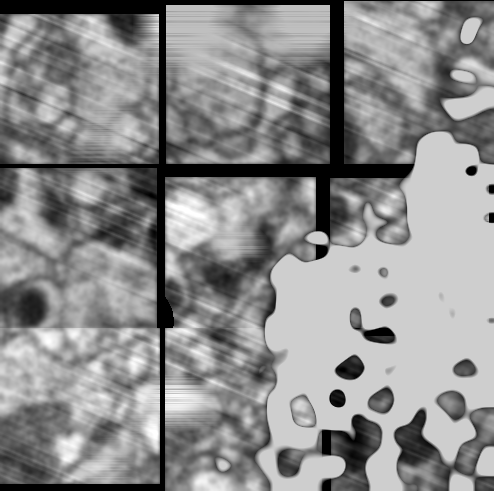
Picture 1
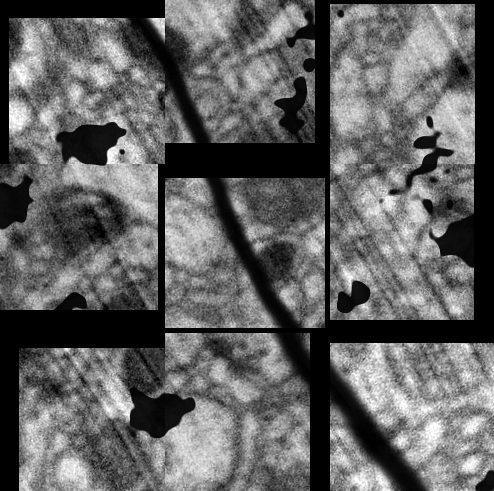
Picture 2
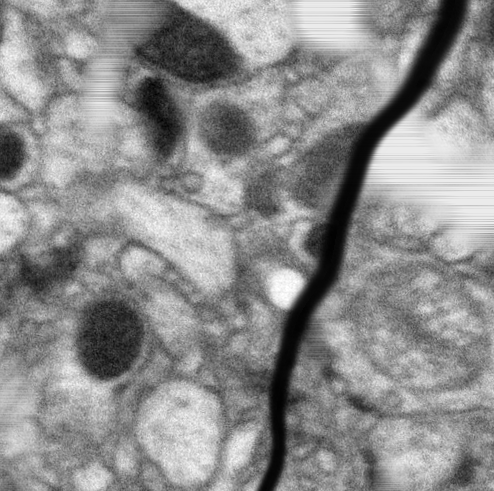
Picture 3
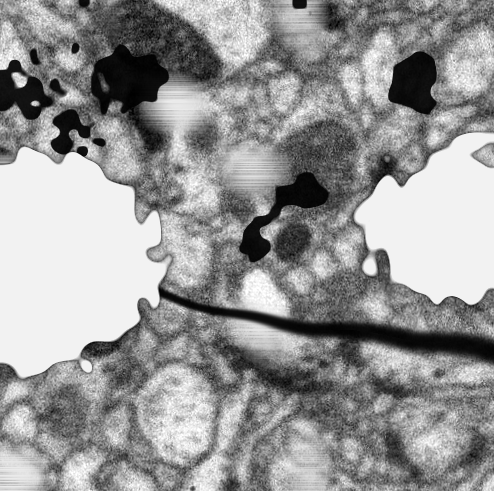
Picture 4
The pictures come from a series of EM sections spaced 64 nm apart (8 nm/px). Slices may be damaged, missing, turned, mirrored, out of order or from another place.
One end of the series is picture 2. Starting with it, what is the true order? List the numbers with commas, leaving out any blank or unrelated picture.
2, 4, 3, 1

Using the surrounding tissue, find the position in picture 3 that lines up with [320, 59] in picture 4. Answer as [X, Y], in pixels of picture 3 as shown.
[354, 61]

